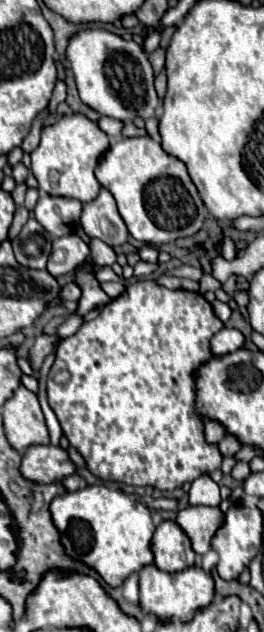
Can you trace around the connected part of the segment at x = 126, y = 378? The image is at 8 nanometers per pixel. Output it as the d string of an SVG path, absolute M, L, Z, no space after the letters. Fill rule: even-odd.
M145 279L145 281L133 281L127 285L127 289L117 297L113 299L109 305L105 305L105 309L99 313L99 317L95 317L93 321L87 321L81 325L81 329L67 337L67 339L61 339L59 345L57 345L57 361L53 363L51 371L49 371L49 379L47 379L47 395L49 395L49 405L51 409L55 411L59 423L61 423L61 429L63 433L69 437L71 445L75 445L81 455L85 457L87 461L87 467L93 475L105 479L105 481L123 481L127 485L153 485L155 489L177 489L181 487L183 483L191 483L195 481L199 475L203 473L211 473L215 469L221 467L221 453L219 453L219 447L213 445L213 443L207 443L205 441L205 423L203 423L203 415L199 413L195 401L197 401L197 369L201 365L205 365L209 359L211 359L211 347L209 347L209 341L211 337L221 331L225 325L219 317L215 317L213 313L213 307L203 299L201 293L193 293L193 291L185 291L185 289L167 289L163 285L159 285L155 279ZM59 371L69 371L69 379L65 383L57 383L53 377L59 373Z

